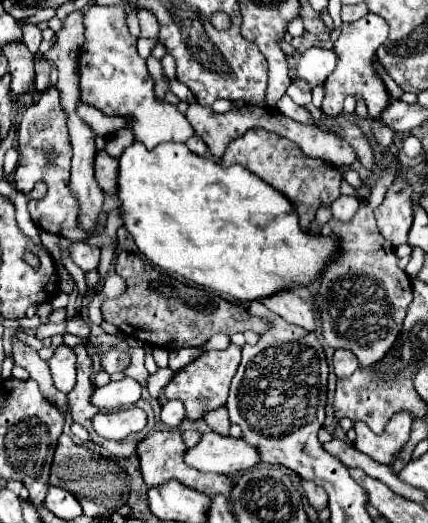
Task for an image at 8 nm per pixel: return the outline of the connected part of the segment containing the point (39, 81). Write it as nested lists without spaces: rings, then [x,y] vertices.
[[[37,59],[35,61],[35,89],[43,91],[49,87],[49,61]]]

